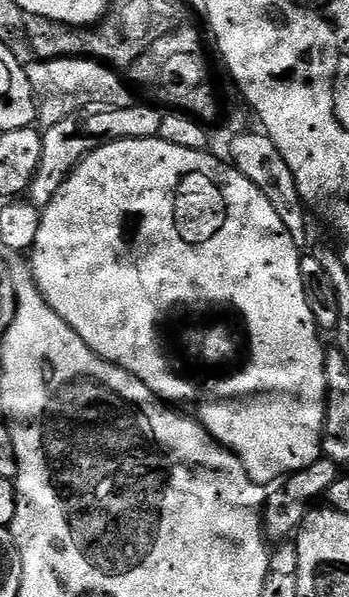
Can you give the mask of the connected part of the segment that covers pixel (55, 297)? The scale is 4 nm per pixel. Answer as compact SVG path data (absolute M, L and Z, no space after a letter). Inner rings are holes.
M125 139L124 141L112 141L100 149L96 149L75 171L66 178L64 185L58 187L56 197L47 207L41 208L42 220L40 230L36 232L36 241L29 256L32 278L37 284L48 305L56 309L60 317L75 333L104 361L124 369L135 375L152 393L159 399L166 395L194 395L199 391L202 395L262 395L262 399L254 399L254 407L246 407L246 411L222 411L230 423L222 423L222 427L214 427L210 423L207 433L216 440L221 447L227 447L229 451L242 462L248 477L252 477L254 483L263 485L273 484L275 481L285 480L298 471L308 469L317 459L323 458L322 453L322 426L326 420L326 378L324 377L324 365L326 364L327 348L322 347L318 323L310 308L310 302L306 296L304 277L300 273L302 255L292 241L292 233L284 229L284 221L280 221L276 209L272 209L272 201L244 177L225 158L217 159L210 155L209 150L197 151L196 149L180 149L180 145L168 145L163 139ZM193 303L223 303L223 305L236 305L243 317L247 318L250 331L254 335L254 363L248 363L246 367L235 370L227 379L222 379L213 385L199 386L182 375L177 375L170 368L162 347L158 344L158 322L169 313L173 307L190 307Z

